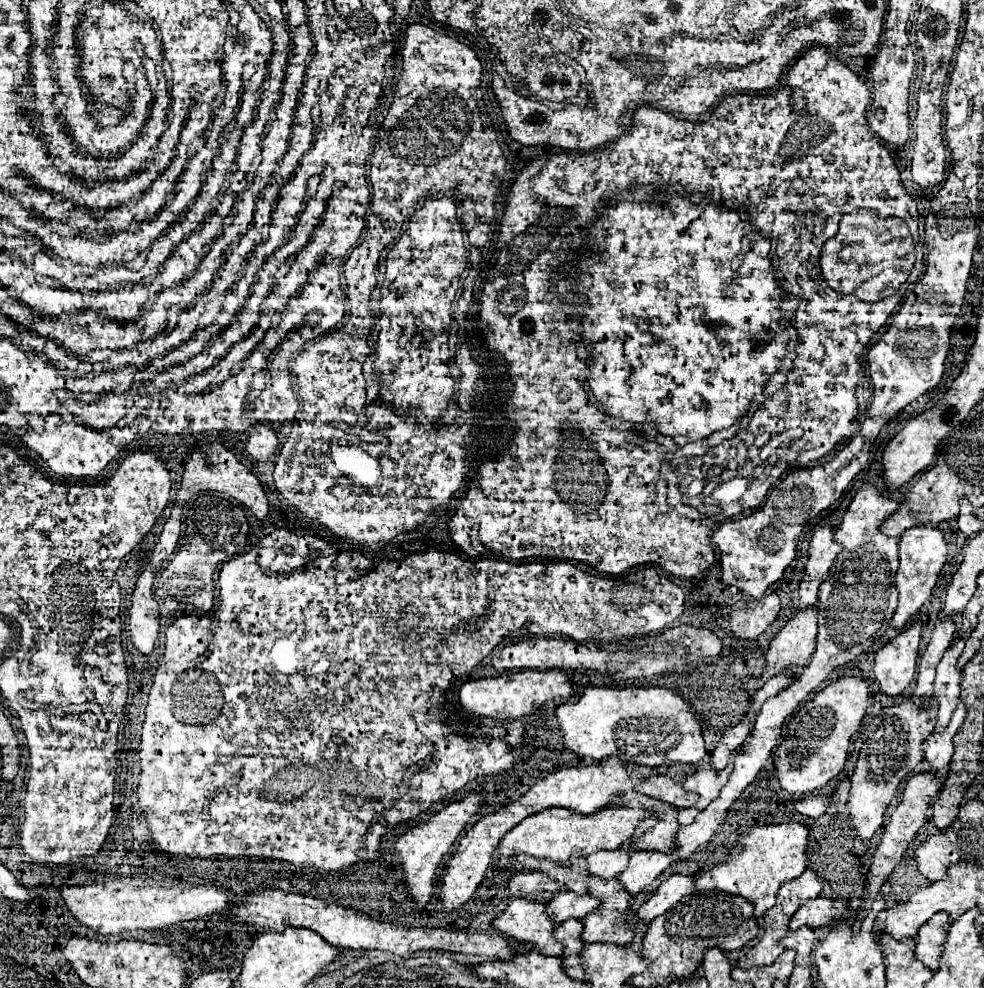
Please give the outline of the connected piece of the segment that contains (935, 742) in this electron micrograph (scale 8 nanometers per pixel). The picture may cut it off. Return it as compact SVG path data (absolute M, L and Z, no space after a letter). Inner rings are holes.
M959 700L957 710L953 712L953 718L949 720L947 728L943 732L931 732L929 738L923 742L923 752L929 768L933 772L945 772L951 756L953 756L953 736L959 730L959 726L965 720L965 704Z

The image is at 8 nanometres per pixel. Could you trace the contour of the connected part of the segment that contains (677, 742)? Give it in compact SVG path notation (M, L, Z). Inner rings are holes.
M665 686L645 688L589 688L577 702L557 708L563 742L579 756L603 760L619 756L627 764L661 766L671 762L697 764L707 754L703 724L691 704ZM621 696L621 702L617 700Z

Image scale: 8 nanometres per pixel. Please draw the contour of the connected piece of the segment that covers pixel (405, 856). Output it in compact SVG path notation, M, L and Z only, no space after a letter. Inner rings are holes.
M467 794L463 800L453 802L449 806L445 806L441 812L437 812L431 820L427 820L425 824L419 824L415 828L411 828L405 836L401 836L395 844L397 854L401 856L403 862L403 870L405 870L405 884L409 894L413 896L413 900L417 902L419 908L425 908L427 902L431 900L433 892L435 892L435 874L439 868L439 862L443 860L443 856L449 852L451 844L455 842L455 838L459 836L459 832L465 828L465 824L469 822L469 818L473 814L477 814L477 810L483 804L483 796L481 794Z

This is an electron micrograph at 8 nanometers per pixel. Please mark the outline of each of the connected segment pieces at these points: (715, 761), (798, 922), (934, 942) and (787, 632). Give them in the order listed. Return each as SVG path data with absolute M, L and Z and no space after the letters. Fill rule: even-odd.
M719 746L719 750L713 750L711 752L711 766L713 766L713 770L717 770L717 772L723 770L727 766L727 762L729 762L729 754L731 754L731 750L727 752L721 746Z
M815 898L815 900L807 900L791 918L789 930L797 930L801 926L811 926L811 928L819 928L819 926L827 926L835 920L839 920L845 914L847 906L841 900L831 900L831 898Z
M939 912L923 924L923 928L917 934L917 946L915 946L915 958L921 960L929 970L937 972L939 964L939 952L943 946L943 940L947 936L947 928L951 926L951 918L945 912Z
M817 608L797 612L797 616L789 620L787 626L779 630L779 634L771 640L769 650L765 654L767 668L763 670L761 678L769 680L785 668L791 668L795 672L789 674L789 678L793 680L799 678L803 668L813 658L815 638L817 638Z

